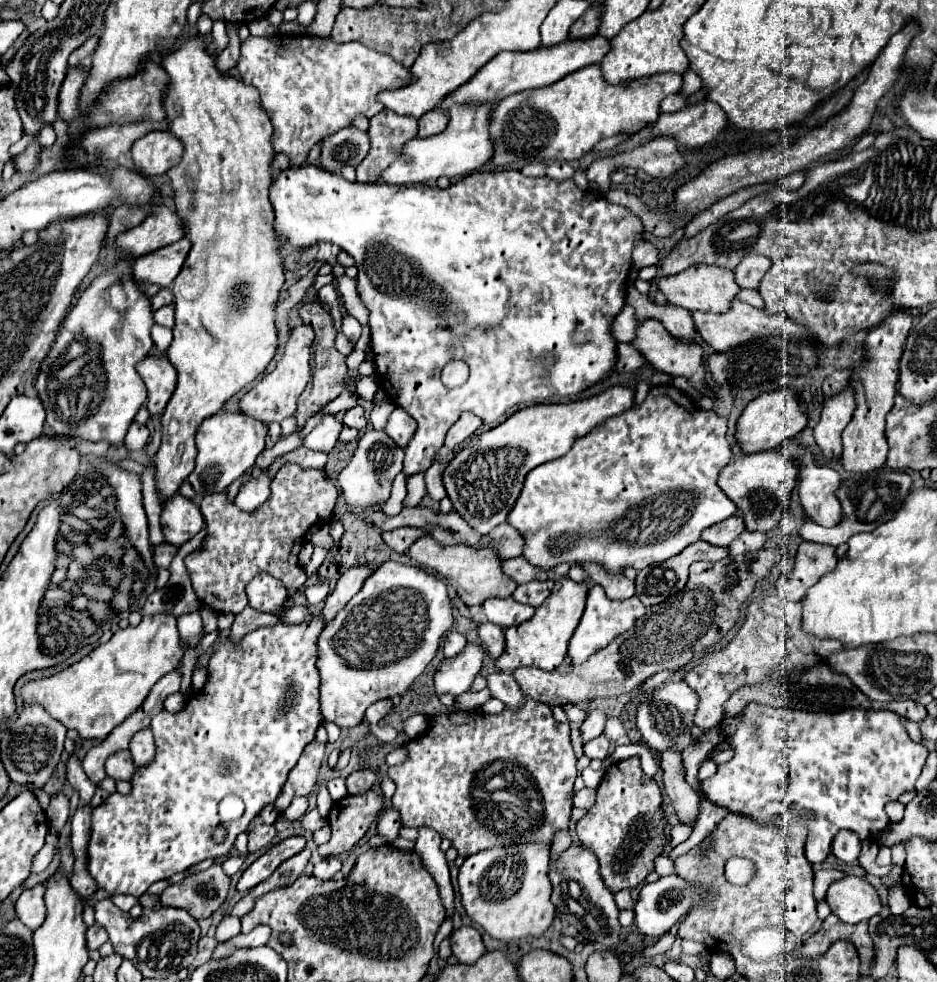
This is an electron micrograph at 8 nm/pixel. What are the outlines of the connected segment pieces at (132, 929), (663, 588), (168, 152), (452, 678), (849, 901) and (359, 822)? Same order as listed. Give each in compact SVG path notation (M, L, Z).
M97 902L95 904L95 920L107 930L109 940L113 942L115 954L119 954L121 958L127 958L131 962L137 960L137 946L147 938L157 934L159 930L167 928L169 924L177 926L177 934L201 934L197 920L187 912L187 910L177 910L177 908L159 908L159 910L151 910L149 914L143 914L141 918L133 920L127 912L119 910L113 902Z
M697 540L687 546L681 554L661 562L661 566L649 566L637 574L637 596L645 606L655 606L665 598L677 594L687 584L687 570L697 560L717 562L729 554L727 548L713 546L709 542Z
M157 130L141 136L131 152L135 160L135 168L145 176L165 174L181 160L181 142L167 130Z
M467 642L467 646L457 654L457 656L451 656L451 658L445 658L435 674L435 692L441 696L441 694L453 694L453 696L459 696L463 692L467 692L475 680L475 676L479 674L481 666L483 666L483 658L487 656L485 648L479 644L479 642Z
M845 876L841 880L835 880L829 886L825 900L831 908L831 914L847 924L869 920L881 912L877 890L865 878L857 876Z
M369 790L361 796L345 796L335 802L329 814L331 840L319 846L321 856L337 856L351 850L383 810L383 796Z

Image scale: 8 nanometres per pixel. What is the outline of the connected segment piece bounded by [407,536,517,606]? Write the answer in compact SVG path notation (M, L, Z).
M423 536L419 538L407 552L413 560L417 560L423 568L433 570L441 574L461 596L461 600L467 606L483 604L487 598L507 598L515 592L517 582L513 582L501 568L503 560L499 558L497 550L487 548L475 548L469 544L455 544L455 546L443 546L437 540Z

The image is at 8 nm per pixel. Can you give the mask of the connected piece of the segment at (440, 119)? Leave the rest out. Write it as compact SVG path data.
M431 110L419 118L419 136L429 138L443 132L449 124L449 114L443 110Z

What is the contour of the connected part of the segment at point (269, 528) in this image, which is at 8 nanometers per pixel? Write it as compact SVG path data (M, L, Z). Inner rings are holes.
M295 462L283 464L273 478L271 496L253 512L241 512L235 502L223 496L223 492L205 496L199 508L207 522L207 536L203 544L185 558L199 600L217 614L239 614L247 606L247 582L263 570L273 572L287 590L301 590L307 572L297 556L305 544L305 534L311 526L327 524L333 518L337 498L339 490L327 478L325 470L301 468Z

